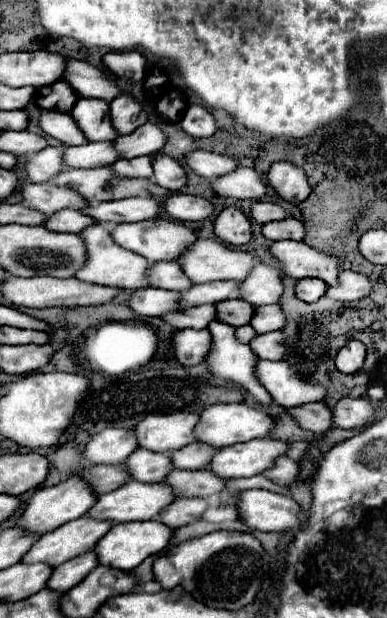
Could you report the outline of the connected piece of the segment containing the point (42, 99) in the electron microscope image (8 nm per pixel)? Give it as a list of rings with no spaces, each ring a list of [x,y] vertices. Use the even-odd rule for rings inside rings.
[[[57,81],[51,87],[43,87],[39,89],[39,93],[35,93],[35,103],[41,109],[57,109],[57,111],[71,111],[73,105],[77,101],[75,91],[71,89],[71,85],[67,85],[67,81]]]

